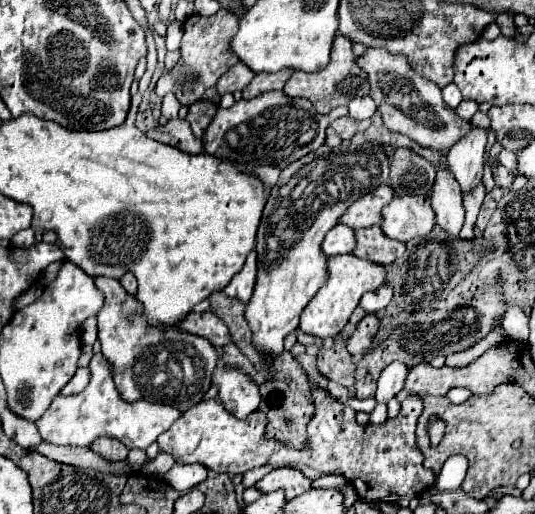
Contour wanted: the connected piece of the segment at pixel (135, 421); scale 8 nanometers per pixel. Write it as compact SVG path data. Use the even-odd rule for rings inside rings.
M95 354L91 358L89 366L91 366L91 382L89 382L89 386L81 394L77 394L77 396L57 396L53 400L53 404L49 406L49 410L41 416L41 420L37 420L37 430L39 430L39 434L41 434L41 438L45 442L69 444L69 446L89 446L91 438L97 438L97 436L103 434L103 430L107 430L109 436L121 440L127 448L141 448L141 450L145 450L149 444L153 444L157 440L159 434L163 434L181 416L181 412L177 412L175 408L165 406L165 404L151 404L147 400L125 402L117 394L113 376L109 372L109 364L107 364L107 360L101 354Z

